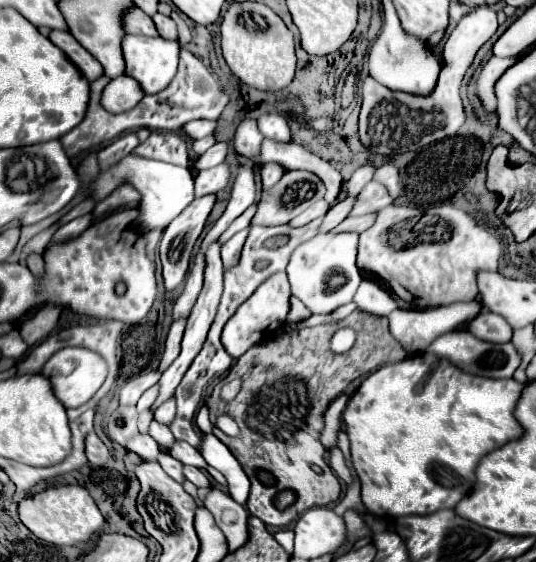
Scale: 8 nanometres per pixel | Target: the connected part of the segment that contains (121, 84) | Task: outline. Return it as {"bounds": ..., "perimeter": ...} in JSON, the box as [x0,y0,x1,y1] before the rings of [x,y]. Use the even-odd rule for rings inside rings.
{"bounds":[101,75,143,113],"perimeter":[[[119,75],[105,85],[101,95],[101,105],[109,113],[125,113],[131,107],[135,107],[141,97],[143,91],[139,91],[139,85],[135,85],[131,77]]]}

